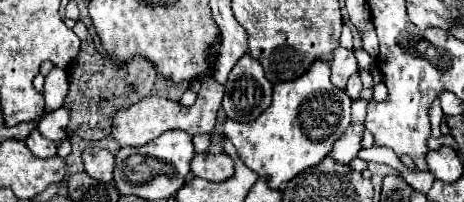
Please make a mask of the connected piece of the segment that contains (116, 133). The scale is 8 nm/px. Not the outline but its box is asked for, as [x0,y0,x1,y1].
[111,78,223,146]

